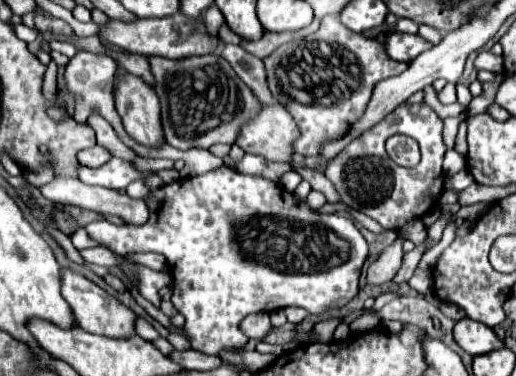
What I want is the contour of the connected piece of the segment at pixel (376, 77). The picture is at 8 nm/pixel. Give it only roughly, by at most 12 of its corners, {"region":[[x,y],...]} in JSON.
{"region":[[325,16],[263,62],[297,122],[293,150],[361,118],[379,80],[407,70],[375,38]]}

